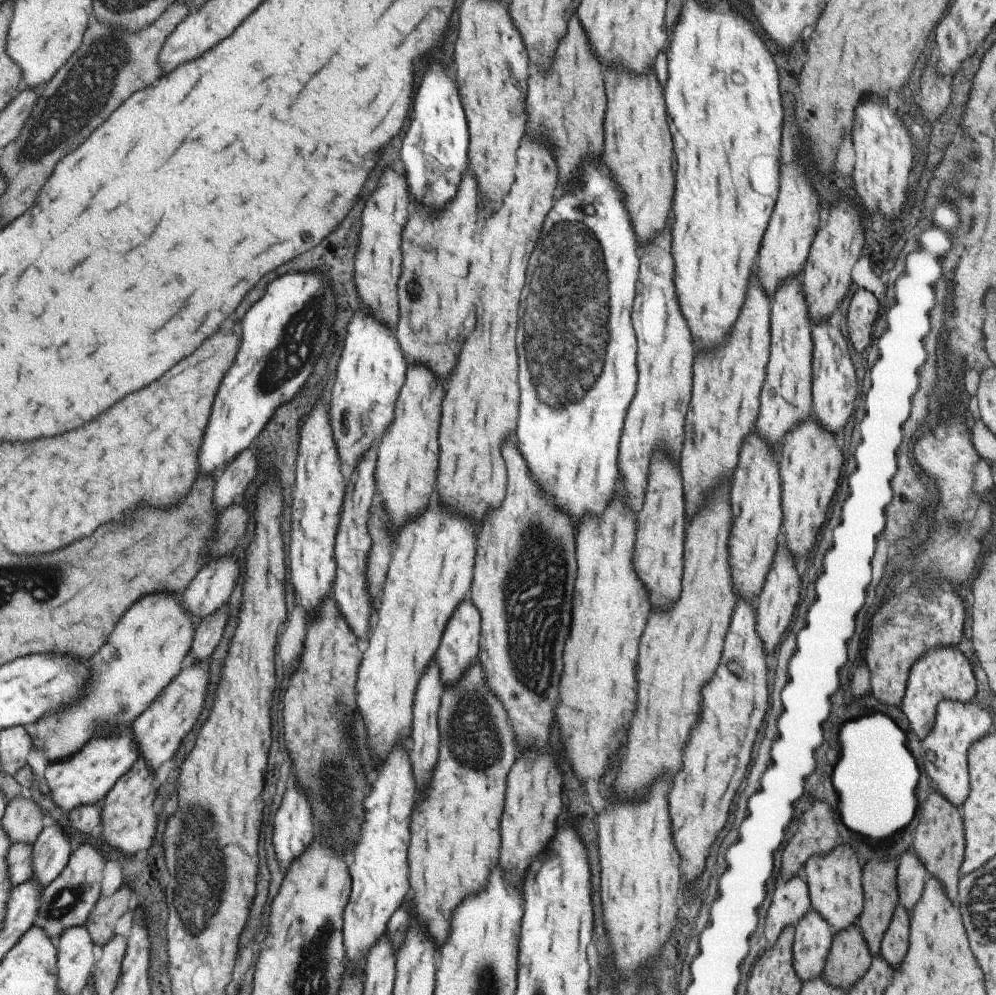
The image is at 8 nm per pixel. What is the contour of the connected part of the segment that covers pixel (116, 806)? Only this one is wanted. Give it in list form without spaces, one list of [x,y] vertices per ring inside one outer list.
[[[139,757],[134,765],[119,777],[104,796],[100,808],[102,837],[109,846],[118,848],[125,856],[143,854],[155,836],[157,817],[153,811],[156,788],[153,786],[154,772]]]

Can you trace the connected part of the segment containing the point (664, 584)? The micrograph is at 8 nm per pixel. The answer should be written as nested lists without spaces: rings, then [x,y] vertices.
[[[657,454],[649,460],[649,478],[647,492],[643,498],[643,508],[637,516],[637,534],[633,548],[633,570],[639,574],[639,582],[647,590],[651,608],[667,608],[679,596],[681,580],[681,556],[683,556],[683,538],[685,538],[685,520],[683,520],[683,492],[679,470],[665,456]]]

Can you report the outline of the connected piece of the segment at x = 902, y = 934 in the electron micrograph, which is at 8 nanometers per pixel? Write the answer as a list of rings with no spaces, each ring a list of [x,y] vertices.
[[[896,904],[892,919],[880,942],[879,956],[893,969],[900,965],[908,949],[909,915]]]

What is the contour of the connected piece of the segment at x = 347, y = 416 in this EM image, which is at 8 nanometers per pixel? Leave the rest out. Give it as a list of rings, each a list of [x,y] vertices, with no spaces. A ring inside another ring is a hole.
[[[365,310],[357,311],[347,324],[343,352],[337,362],[333,386],[328,394],[328,418],[340,466],[349,466],[349,468],[355,469],[364,456],[364,451],[369,451],[376,446],[379,438],[387,432],[387,428],[392,422],[400,386],[403,386],[404,383],[405,368],[407,368],[407,364],[393,330],[378,323]]]

